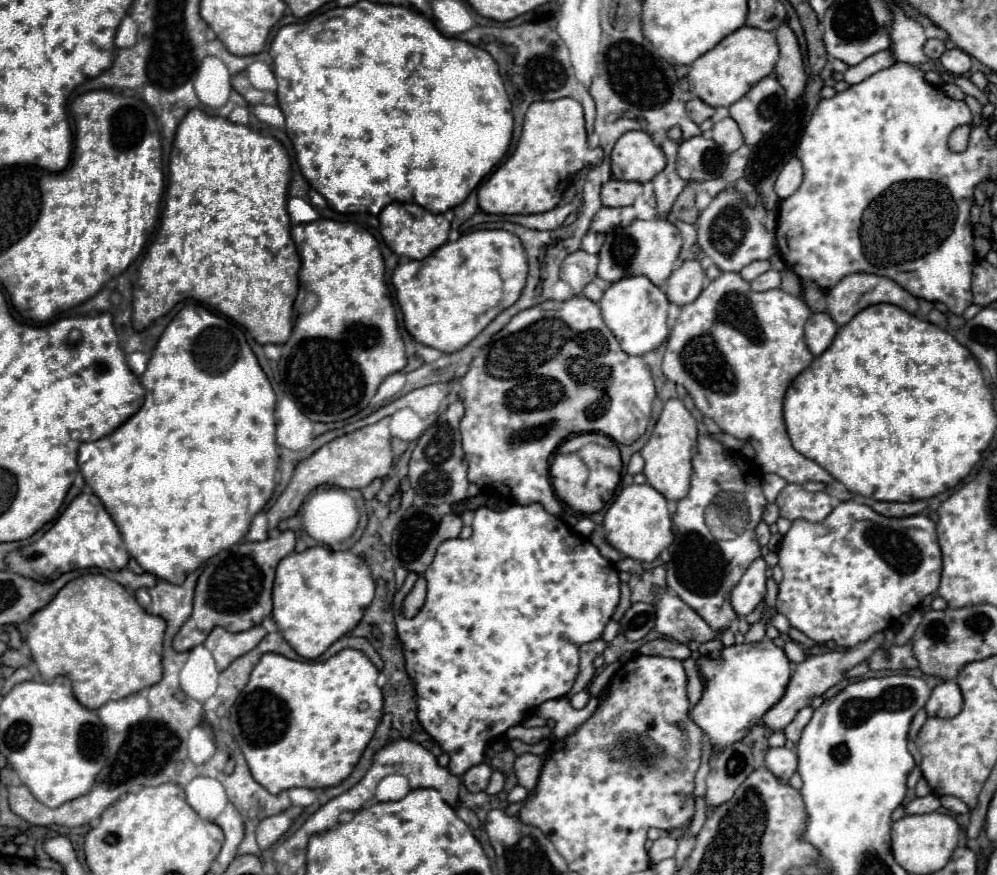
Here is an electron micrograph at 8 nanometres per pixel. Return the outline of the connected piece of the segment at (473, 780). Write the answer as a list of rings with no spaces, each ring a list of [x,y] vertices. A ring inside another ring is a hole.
[[[472,766],[464,776],[462,776],[462,782],[464,786],[470,790],[470,792],[482,792],[488,782],[490,782],[490,774],[492,774],[492,768],[490,766]]]

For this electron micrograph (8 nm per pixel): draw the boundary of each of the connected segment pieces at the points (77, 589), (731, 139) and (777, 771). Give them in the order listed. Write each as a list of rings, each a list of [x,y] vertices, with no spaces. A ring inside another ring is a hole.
[[[86,574],[72,582],[68,582],[56,598],[38,610],[28,620],[28,648],[32,652],[32,660],[36,662],[42,678],[50,682],[56,676],[68,676],[72,682],[72,690],[76,700],[90,710],[98,710],[102,704],[110,700],[122,700],[134,692],[150,688],[162,680],[162,638],[164,638],[166,622],[160,616],[148,614],[128,590],[102,576],[102,574]]]
[[[724,118],[720,122],[714,124],[712,128],[712,134],[714,134],[714,142],[726,152],[726,154],[732,154],[734,150],[738,150],[744,140],[742,140],[742,132],[738,128],[738,124],[732,120],[732,118]]]
[[[782,746],[782,748],[770,748],[766,754],[766,768],[780,780],[788,780],[798,766],[798,756],[794,750]]]

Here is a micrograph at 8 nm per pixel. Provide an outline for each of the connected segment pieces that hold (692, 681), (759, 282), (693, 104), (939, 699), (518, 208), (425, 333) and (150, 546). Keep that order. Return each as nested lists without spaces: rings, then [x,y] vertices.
[[[692,658],[684,660],[682,662],[684,668],[686,668],[686,674],[688,674],[688,698],[692,704],[698,704],[698,700],[702,698],[702,690],[704,690],[704,684],[700,682],[698,678],[698,672],[696,672],[696,664]]]
[[[768,270],[764,274],[760,274],[756,280],[750,282],[754,292],[764,292],[764,290],[772,290],[772,288],[780,288],[780,272],[778,270]]]
[[[692,98],[692,100],[686,104],[686,110],[688,110],[690,118],[692,118],[696,124],[702,124],[706,118],[712,118],[712,114],[714,114],[714,108],[708,106],[706,102],[702,102],[700,98]]]
[[[942,682],[932,690],[932,696],[926,704],[928,716],[954,718],[962,710],[962,694],[956,682]]]
[[[572,98],[536,101],[530,104],[522,138],[516,152],[478,188],[478,206],[486,214],[538,214],[556,208],[566,190],[570,172],[598,166],[604,160],[602,148],[590,148],[584,128],[582,104]]]
[[[476,230],[460,236],[456,242],[446,242],[424,260],[408,260],[398,264],[392,272],[392,286],[396,288],[396,300],[404,314],[404,326],[410,336],[430,348],[452,354],[474,340],[502,310],[512,306],[528,276],[528,264],[520,240],[506,230]]]
[[[196,302],[186,304],[174,316],[174,320],[168,324],[168,328],[164,330],[164,334],[160,336],[160,340],[154,348],[154,354],[148,362],[146,372],[140,376],[140,382],[146,390],[146,398],[144,398],[142,408],[130,420],[126,420],[120,428],[116,428],[112,434],[104,436],[96,442],[84,442],[78,450],[78,466],[80,466],[80,472],[86,480],[86,484],[102,500],[104,508],[108,510],[108,514],[116,522],[116,526],[122,534],[124,546],[130,552],[130,556],[146,572],[154,574],[156,578],[162,578],[162,580],[172,582],[172,584],[182,584],[186,580],[186,576],[190,572],[198,570],[208,558],[212,558],[218,552],[232,548],[236,542],[240,542],[240,538],[248,532],[248,526],[250,526],[254,514],[258,514],[266,506],[266,502],[270,500],[270,496],[274,492],[274,474],[276,474],[276,466],[278,466],[278,446],[276,446],[276,436],[274,436],[276,396],[274,396],[274,390],[272,390],[266,374],[262,372],[262,368],[258,364],[254,352],[250,350],[250,346],[246,342],[244,330],[236,322],[232,322],[224,316],[218,316],[218,314],[210,312],[206,306],[196,304]]]

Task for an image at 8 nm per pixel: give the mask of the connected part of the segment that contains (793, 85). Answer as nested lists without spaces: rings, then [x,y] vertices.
[[[782,24],[782,28],[778,28],[774,34],[780,46],[780,60],[776,62],[774,72],[776,72],[778,82],[786,90],[788,100],[796,100],[798,96],[802,96],[806,88],[806,80],[808,80],[804,72],[802,52],[800,52],[796,34],[792,32],[788,24]]]

